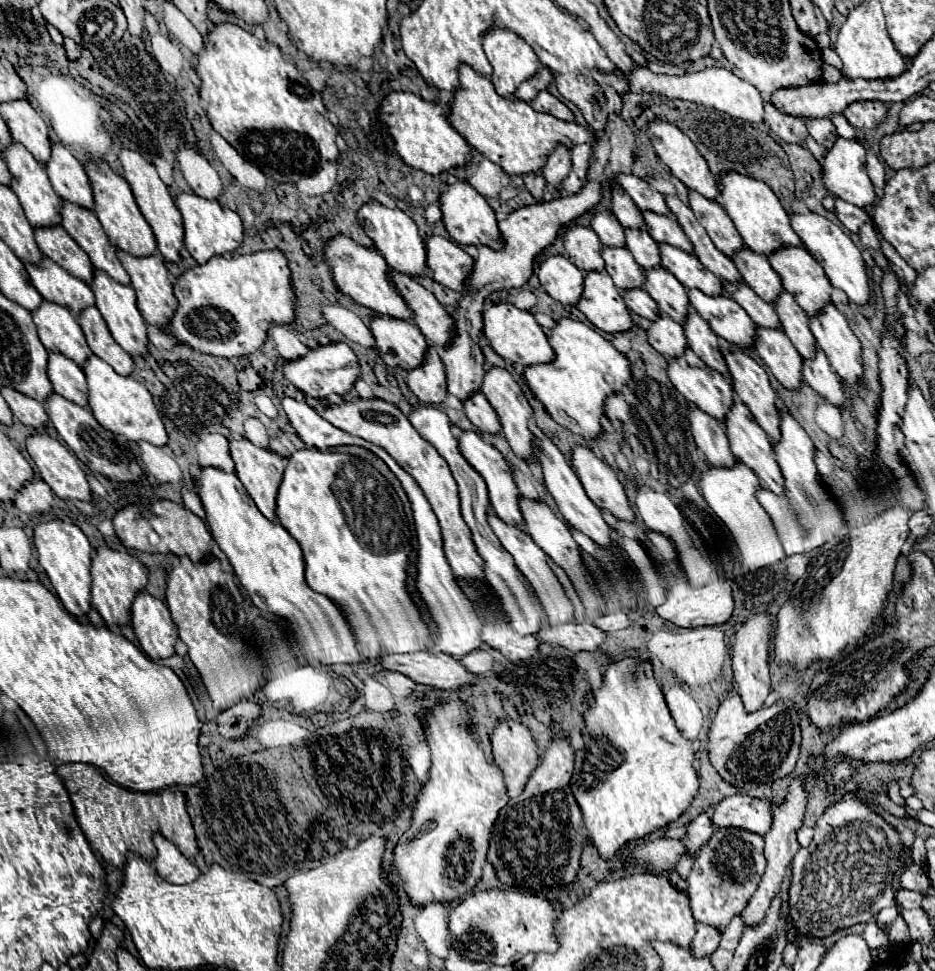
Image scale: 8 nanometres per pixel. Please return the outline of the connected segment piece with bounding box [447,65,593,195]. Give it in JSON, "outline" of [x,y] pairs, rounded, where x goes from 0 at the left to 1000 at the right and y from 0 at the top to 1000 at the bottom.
{"outline":[[[502,67],[491,69],[491,90],[484,94],[484,102],[480,104],[478,123],[484,129],[484,133],[499,143],[499,147],[504,151],[508,151],[514,160],[519,160],[523,166],[534,170],[544,180],[561,180],[561,178],[568,178],[568,176],[576,176],[583,170],[583,166],[585,166],[589,153],[594,151],[594,147],[600,145],[600,147],[611,151],[612,159],[612,173],[604,186],[600,186],[600,201],[618,199],[624,186],[626,186],[626,182],[628,182],[628,164],[630,164],[630,156],[632,156],[632,149],[634,149],[634,137],[630,133],[617,129],[617,127],[598,125],[598,123],[594,123],[594,120],[589,120],[585,116],[574,116],[561,104],[540,102],[540,100],[532,98],[532,94],[527,92],[525,81],[521,81],[519,77],[512,77]]]}

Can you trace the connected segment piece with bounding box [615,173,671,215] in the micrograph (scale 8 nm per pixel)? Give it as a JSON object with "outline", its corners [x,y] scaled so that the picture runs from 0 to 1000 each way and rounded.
{"outline":[[[662,178],[658,182],[658,186],[666,193],[666,197],[681,209],[683,215],[694,215],[701,219],[709,219],[709,221],[718,221],[718,217],[711,211],[709,201],[692,186],[679,182],[679,180],[671,180],[671,178]]]}

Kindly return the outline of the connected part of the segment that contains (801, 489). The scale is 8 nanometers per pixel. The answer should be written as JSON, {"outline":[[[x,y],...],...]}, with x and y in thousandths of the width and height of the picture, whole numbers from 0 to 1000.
{"outline":[[[833,421],[833,429],[835,429],[835,436],[833,436],[833,442],[835,442],[835,452],[833,452],[833,454],[831,454],[831,456],[829,456],[829,458],[827,458],[827,467],[829,467],[829,473],[831,473],[831,477],[833,477],[833,481],[835,481],[835,487],[837,487],[837,493],[840,493],[840,499],[837,499],[837,502],[840,502],[840,506],[837,506],[837,510],[829,510],[829,508],[825,508],[825,506],[820,506],[820,504],[812,504],[812,506],[810,506],[810,508],[807,508],[807,512],[810,512],[810,516],[812,516],[812,518],[814,518],[814,520],[816,520],[816,524],[818,524],[818,526],[820,526],[820,528],[822,528],[822,532],[825,532],[825,539],[827,539],[827,545],[829,545],[829,549],[831,549],[831,553],[835,553],[833,554],[833,557],[835,557],[835,563],[837,563],[837,567],[840,567],[840,574],[837,574],[837,576],[835,576],[835,578],[831,578],[831,580],[827,580],[827,582],[837,582],[839,576],[841,575],[841,573],[843,572],[848,572],[848,570],[863,570],[863,567],[867,567],[867,565],[873,565],[875,563],[878,563],[878,561],[880,561],[880,559],[882,559],[882,557],[893,557],[895,555],[895,552],[903,552],[904,550],[908,549],[908,545],[907,544],[902,544],[902,530],[899,530],[899,524],[897,524],[897,520],[895,520],[895,518],[893,518],[893,516],[891,516],[891,514],[889,514],[889,512],[887,512],[887,510],[884,510],[884,506],[882,506],[882,504],[880,504],[880,502],[878,502],[878,497],[876,497],[876,493],[874,493],[874,481],[872,481],[872,475],[870,475],[870,464],[872,464],[872,458],[870,458],[870,454],[867,454],[867,452],[865,452],[865,448],[863,448],[863,446],[861,446],[861,444],[859,444],[859,440],[857,440],[857,438],[855,438],[855,436],[852,436],[852,434],[850,434],[850,432],[848,432],[848,429],[846,429],[846,427],[844,427],[844,425],[842,425],[842,423],[840,423],[840,421]]]}

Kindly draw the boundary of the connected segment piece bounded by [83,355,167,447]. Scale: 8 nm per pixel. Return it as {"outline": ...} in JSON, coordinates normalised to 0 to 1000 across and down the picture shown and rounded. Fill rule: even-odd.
{"outline":[[[97,366],[91,374],[89,374],[89,384],[93,390],[93,399],[95,399],[95,419],[99,429],[119,446],[129,448],[138,454],[157,454],[161,458],[174,460],[179,456],[179,446],[174,440],[174,434],[170,429],[170,423],[164,417],[161,405],[155,401],[153,394],[144,392],[142,388],[132,388],[127,384],[121,382],[119,376],[114,376],[112,372],[108,372],[106,368]]]}

